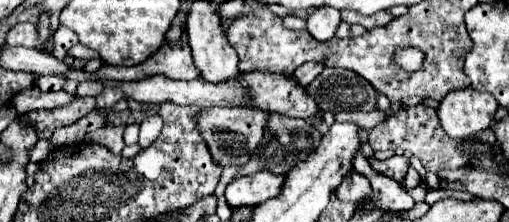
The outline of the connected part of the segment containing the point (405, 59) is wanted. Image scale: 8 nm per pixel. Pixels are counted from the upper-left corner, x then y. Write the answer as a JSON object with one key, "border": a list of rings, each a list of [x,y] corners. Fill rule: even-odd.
{"border":[[[398,50],[396,52],[396,64],[402,66],[404,70],[418,70],[424,62],[424,54],[420,50]]]}

